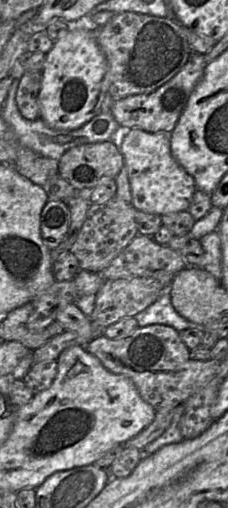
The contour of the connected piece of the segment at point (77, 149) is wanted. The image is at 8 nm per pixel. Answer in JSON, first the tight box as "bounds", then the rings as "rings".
{"bounds":[57,141,124,192],"rings":[[[112,141],[72,147],[57,161],[58,174],[78,192],[89,192],[102,179],[115,179],[123,166],[124,158]]]}

